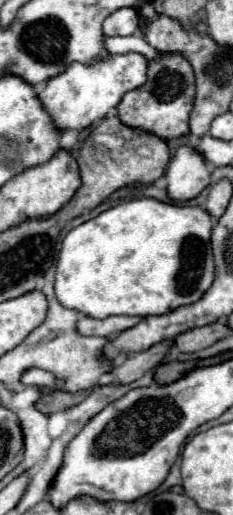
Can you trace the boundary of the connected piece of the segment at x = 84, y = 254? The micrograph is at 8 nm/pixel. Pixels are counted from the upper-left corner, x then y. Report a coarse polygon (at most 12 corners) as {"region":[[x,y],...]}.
{"region":[[151,197],[67,233],[55,295],[163,315],[213,283],[205,209]]}

